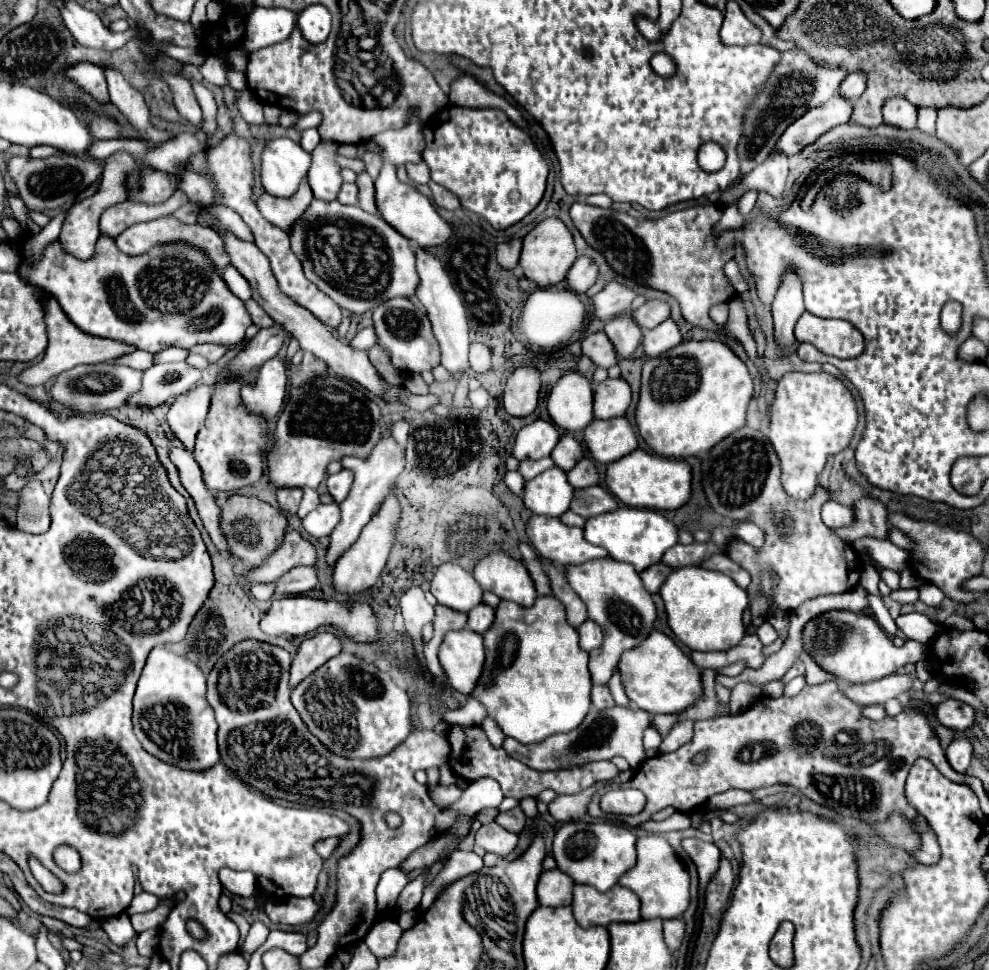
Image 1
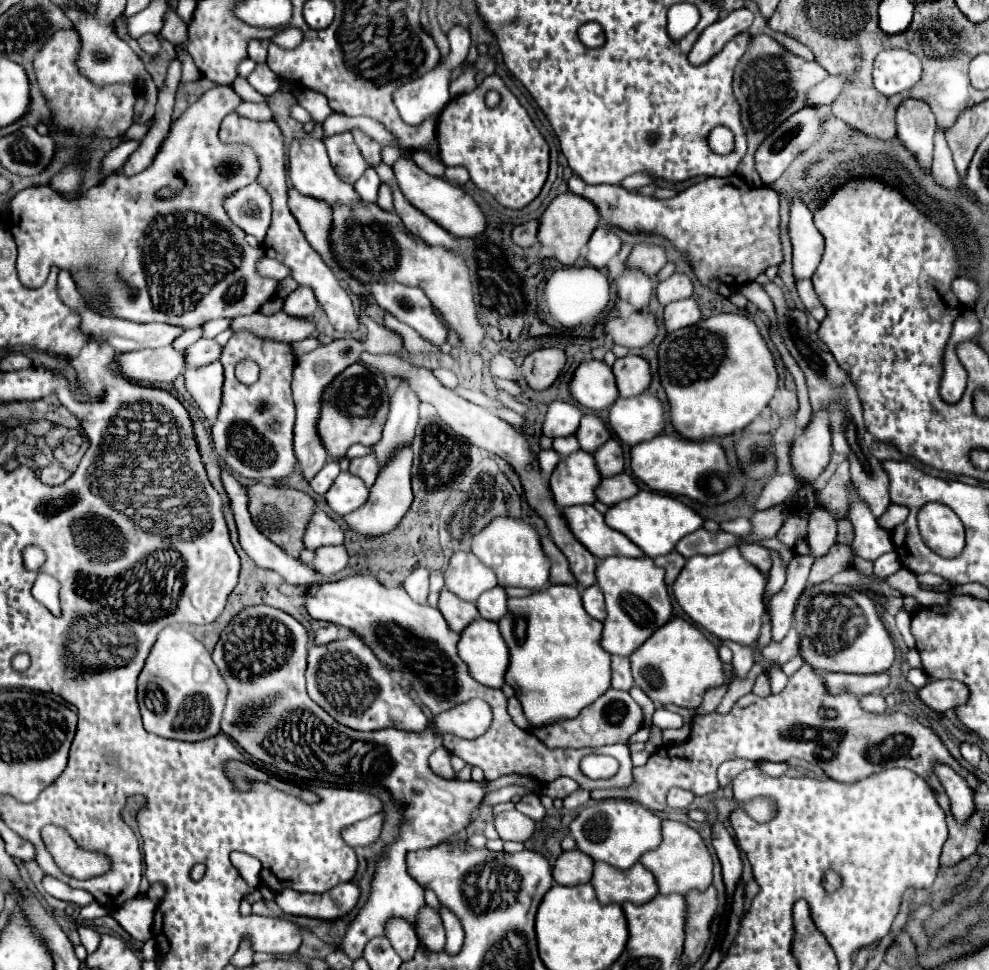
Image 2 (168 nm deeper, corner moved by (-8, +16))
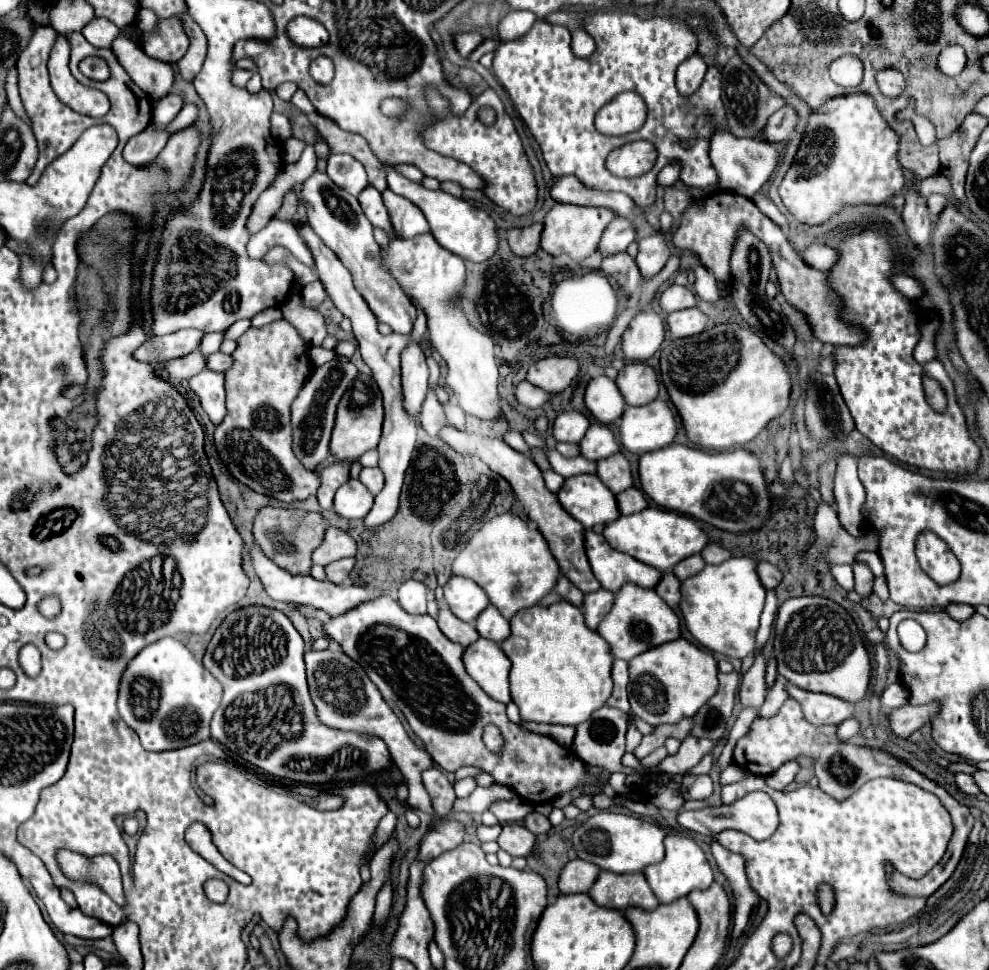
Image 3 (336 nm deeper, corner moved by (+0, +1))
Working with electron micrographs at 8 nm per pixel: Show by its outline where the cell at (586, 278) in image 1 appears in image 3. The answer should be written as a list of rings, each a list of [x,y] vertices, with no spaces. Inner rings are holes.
[[[616,217],[602,233],[600,245],[598,245],[598,255],[608,257],[616,255],[618,251],[626,251],[626,247],[634,241],[634,227],[628,219]]]

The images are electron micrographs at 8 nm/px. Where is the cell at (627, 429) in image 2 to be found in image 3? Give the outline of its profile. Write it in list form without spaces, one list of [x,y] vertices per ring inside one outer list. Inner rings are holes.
[[[656,399],[644,407],[626,407],[618,429],[622,447],[640,455],[672,443],[676,435],[676,417],[668,403]]]

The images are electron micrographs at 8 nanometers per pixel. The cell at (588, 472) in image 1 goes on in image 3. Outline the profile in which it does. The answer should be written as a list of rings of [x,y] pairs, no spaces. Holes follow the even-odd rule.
[[[614,453],[606,459],[600,459],[596,465],[598,465],[596,475],[600,477],[600,481],[604,481],[604,485],[610,491],[614,491],[614,495],[632,487],[632,483],[634,483],[632,471],[630,471],[630,465],[622,453]]]

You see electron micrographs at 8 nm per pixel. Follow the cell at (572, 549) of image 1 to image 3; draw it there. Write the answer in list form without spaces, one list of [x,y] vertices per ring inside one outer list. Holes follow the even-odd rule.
[[[592,529],[584,531],[584,547],[596,579],[608,591],[616,591],[626,581],[638,583],[642,587],[654,587],[656,579],[662,575],[634,557],[612,549],[606,539]]]

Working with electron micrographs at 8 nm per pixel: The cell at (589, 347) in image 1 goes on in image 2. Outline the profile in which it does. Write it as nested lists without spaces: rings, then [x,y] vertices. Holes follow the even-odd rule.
[[[632,312],[630,318],[606,318],[604,330],[620,346],[644,348],[656,338],[658,322],[648,312]]]

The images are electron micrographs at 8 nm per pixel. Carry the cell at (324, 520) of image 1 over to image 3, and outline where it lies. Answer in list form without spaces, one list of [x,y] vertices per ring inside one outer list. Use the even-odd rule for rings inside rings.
[[[350,479],[334,495],[334,511],[344,519],[364,519],[372,509],[372,493],[358,481]]]

